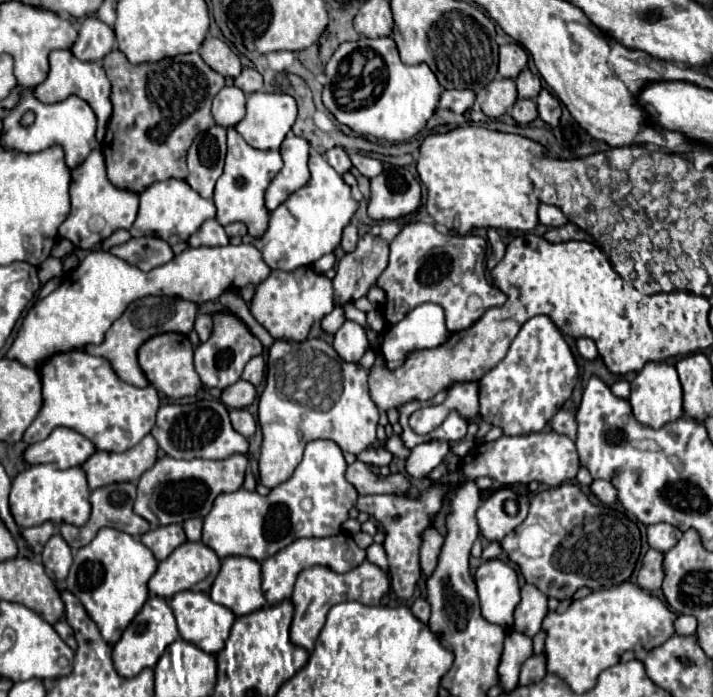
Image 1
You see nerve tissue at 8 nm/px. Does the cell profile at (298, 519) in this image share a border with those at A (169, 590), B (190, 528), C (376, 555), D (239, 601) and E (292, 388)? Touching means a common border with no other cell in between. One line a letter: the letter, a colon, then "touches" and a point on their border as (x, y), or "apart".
A: touches (211, 549)
B: touches (201, 528)
C: apart
D: touches (242, 556)
E: touches (304, 453)

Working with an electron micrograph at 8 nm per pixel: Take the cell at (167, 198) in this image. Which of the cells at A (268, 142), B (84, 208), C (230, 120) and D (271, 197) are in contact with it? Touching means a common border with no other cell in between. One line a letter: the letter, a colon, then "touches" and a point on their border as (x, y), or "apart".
A: apart
B: touches (136, 213)
C: apart
D: apart

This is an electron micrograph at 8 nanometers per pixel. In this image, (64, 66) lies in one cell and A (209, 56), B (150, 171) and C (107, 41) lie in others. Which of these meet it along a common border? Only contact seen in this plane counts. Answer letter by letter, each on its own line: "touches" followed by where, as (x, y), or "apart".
A: apart
B: touches (109, 99)
C: touches (83, 60)

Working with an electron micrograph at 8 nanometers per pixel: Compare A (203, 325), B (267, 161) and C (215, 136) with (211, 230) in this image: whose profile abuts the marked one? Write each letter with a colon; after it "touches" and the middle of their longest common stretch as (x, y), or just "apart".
A: apart
B: touches (218, 222)
C: apart

